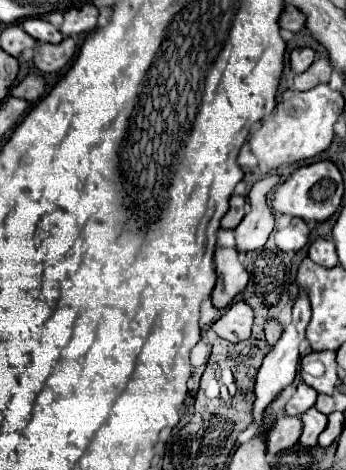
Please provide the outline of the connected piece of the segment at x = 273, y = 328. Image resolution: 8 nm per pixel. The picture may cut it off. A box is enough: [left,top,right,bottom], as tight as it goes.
[264,320,282,346]

